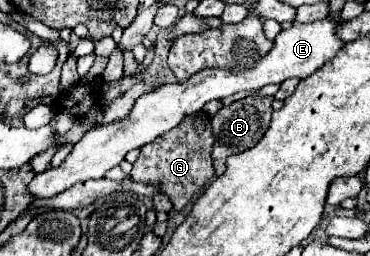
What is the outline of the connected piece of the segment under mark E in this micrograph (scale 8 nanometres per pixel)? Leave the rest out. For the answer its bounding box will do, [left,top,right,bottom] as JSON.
[28,16,344,198]

